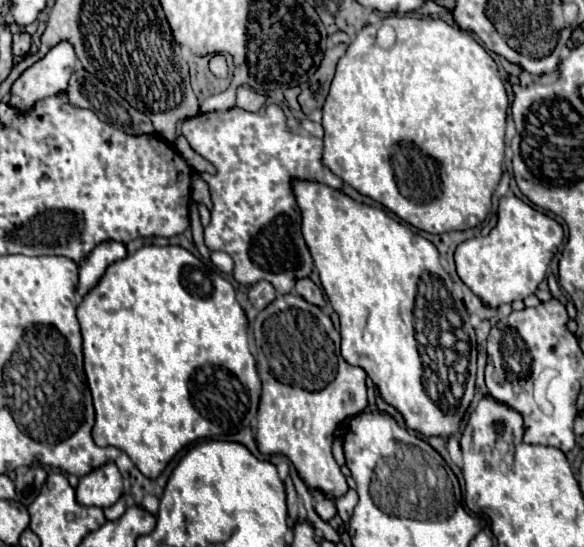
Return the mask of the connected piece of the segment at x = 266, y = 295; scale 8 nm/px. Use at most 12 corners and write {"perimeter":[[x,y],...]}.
{"perimeter":[[268,282],[250,288],[248,298],[256,310],[264,310],[276,298]]}

